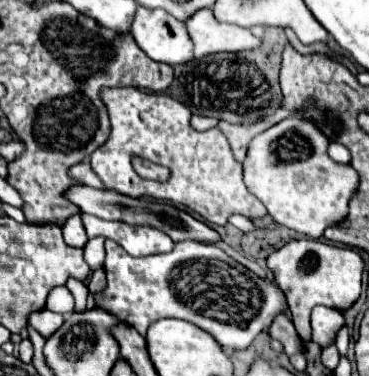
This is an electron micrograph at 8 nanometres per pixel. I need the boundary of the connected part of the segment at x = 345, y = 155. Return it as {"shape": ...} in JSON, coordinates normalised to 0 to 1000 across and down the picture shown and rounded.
{"shape":[[[897,380],[892,386],[892,412],[902,428],[913,434],[946,434],[951,428],[951,407],[935,386],[919,386],[919,380]]]}

